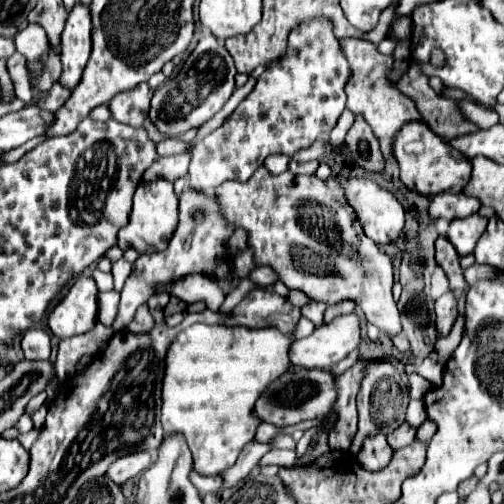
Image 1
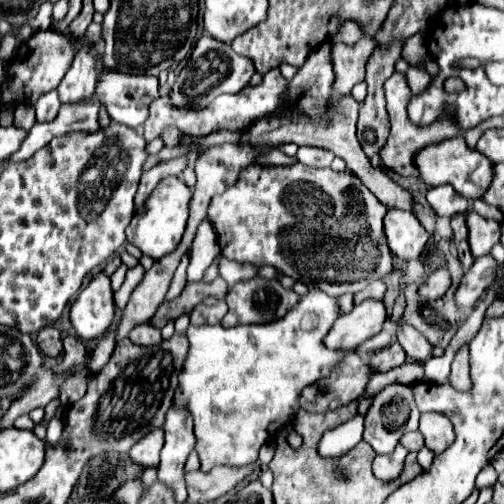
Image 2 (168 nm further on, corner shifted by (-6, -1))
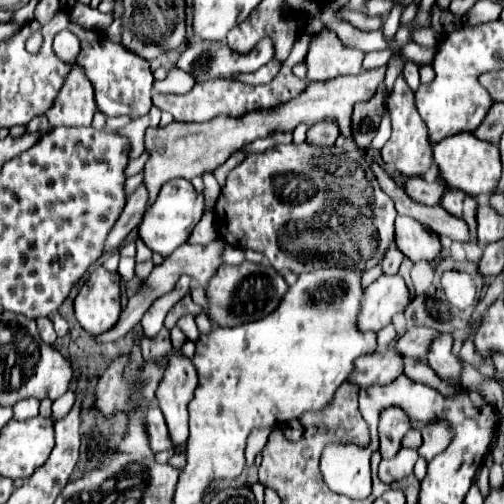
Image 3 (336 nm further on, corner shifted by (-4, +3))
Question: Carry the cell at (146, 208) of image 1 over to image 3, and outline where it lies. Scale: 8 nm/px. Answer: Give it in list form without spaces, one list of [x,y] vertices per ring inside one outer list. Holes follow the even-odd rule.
[[[183,178],[171,180],[169,184],[163,184],[157,196],[157,202],[151,208],[147,208],[143,222],[139,226],[139,236],[153,252],[159,252],[161,256],[169,256],[173,250],[177,250],[181,244],[189,240],[189,234],[201,220],[203,210],[205,210],[203,194],[195,192],[189,180],[183,180]]]

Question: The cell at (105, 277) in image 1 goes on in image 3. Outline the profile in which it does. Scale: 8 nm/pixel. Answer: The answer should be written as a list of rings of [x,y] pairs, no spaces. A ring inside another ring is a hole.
[[[121,258],[121,262],[119,262],[119,276],[123,280],[131,280],[135,276],[135,258]]]

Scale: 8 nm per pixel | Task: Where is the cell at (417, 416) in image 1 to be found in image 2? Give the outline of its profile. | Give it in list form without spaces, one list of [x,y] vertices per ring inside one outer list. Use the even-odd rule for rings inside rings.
[[[435,412],[421,414],[419,432],[425,436],[425,446],[429,450],[433,450],[435,454],[441,454],[453,442],[453,438],[455,438],[453,426],[447,420],[447,416],[435,414]]]

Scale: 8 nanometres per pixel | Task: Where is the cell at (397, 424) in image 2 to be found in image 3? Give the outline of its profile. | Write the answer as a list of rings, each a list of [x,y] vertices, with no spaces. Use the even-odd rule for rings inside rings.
[[[387,408],[381,414],[381,424],[379,424],[379,438],[381,438],[381,456],[383,458],[393,458],[399,448],[401,440],[409,430],[409,418],[401,408]]]

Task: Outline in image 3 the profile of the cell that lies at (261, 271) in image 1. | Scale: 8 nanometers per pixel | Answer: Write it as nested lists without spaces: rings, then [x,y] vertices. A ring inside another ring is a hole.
[[[187,242],[187,244],[179,246],[173,254],[169,254],[169,256],[165,258],[163,264],[159,264],[159,266],[153,268],[153,272],[149,274],[149,278],[143,282],[141,290],[139,290],[133,298],[129,298],[127,308],[121,312],[121,320],[117,322],[117,326],[115,326],[111,332],[101,334],[101,336],[99,336],[99,342],[113,342],[113,340],[117,340],[117,338],[129,334],[129,330],[133,328],[133,324],[139,324],[139,322],[141,322],[141,316],[143,316],[143,312],[149,308],[149,304],[151,304],[153,300],[157,300],[157,296],[167,294],[167,292],[173,288],[173,284],[177,284],[177,280],[179,280],[181,274],[187,274],[187,276],[191,276],[193,280],[209,282],[211,276],[215,274],[215,270],[217,270],[219,266],[221,266],[221,244],[219,244],[219,242],[209,242],[209,244],[205,244],[205,246],[199,246],[199,244],[193,246],[193,244]]]

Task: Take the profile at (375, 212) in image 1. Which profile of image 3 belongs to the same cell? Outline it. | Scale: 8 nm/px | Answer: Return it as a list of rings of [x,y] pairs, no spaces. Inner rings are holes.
[[[397,216],[395,242],[399,250],[413,262],[417,260],[431,262],[441,254],[439,236],[409,216]]]

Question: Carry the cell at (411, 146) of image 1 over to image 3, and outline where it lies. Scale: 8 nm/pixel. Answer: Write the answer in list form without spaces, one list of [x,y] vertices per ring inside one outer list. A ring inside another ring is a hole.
[[[461,132],[457,136],[449,136],[433,146],[433,160],[439,166],[439,176],[447,180],[451,188],[459,188],[469,196],[493,194],[501,180],[501,154],[499,148],[491,142],[477,140],[471,132]]]

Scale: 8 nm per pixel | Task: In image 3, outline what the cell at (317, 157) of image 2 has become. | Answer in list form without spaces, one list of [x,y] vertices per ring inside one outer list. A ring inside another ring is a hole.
[[[335,118],[319,120],[307,132],[307,140],[311,140],[313,144],[333,144],[337,136],[339,136],[339,124]]]

